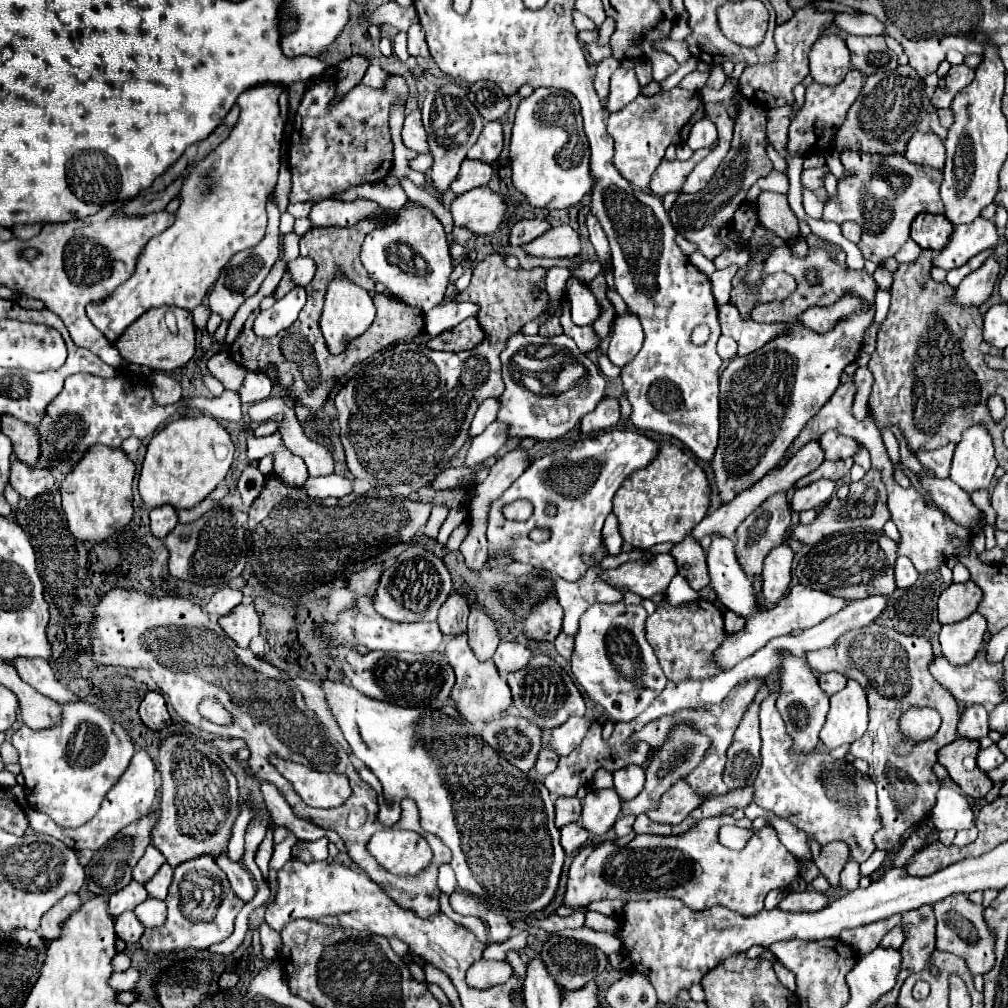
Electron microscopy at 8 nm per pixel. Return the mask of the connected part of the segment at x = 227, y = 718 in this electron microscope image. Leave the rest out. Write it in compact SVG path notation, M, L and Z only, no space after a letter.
M204 699L198 707L200 715L204 715L208 721L212 723L218 723L218 725L230 725L234 721L234 717L214 699Z

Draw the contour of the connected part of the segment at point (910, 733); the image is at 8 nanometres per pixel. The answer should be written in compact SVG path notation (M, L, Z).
M912 707L908 713L904 713L899 721L899 732L903 740L896 744L898 755L910 754L916 745L916 740L931 738L940 727L940 713L932 707Z

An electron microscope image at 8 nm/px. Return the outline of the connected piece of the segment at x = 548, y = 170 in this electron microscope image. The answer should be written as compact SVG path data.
M536 89L520 101L512 127L510 165L514 189L532 207L566 209L592 193L596 181L590 171L590 147L574 95L562 89Z

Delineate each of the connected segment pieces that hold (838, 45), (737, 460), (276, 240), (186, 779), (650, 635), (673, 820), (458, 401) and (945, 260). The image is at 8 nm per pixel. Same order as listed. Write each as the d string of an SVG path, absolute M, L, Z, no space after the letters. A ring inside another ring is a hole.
M822 35L810 49L810 75L816 83L838 85L850 71L850 51L842 37Z
M778 247L774 249L768 259L764 261L762 275L772 275L772 273L790 273L798 287L792 293L792 297L784 303L754 303L750 317L756 323L784 323L788 329L768 341L760 351L754 351L752 355L746 357L736 357L728 363L728 367L722 371L722 415L720 415L720 443L716 449L716 455L712 459L712 469L716 473L716 485L720 491L720 497L724 503L734 499L740 491L752 487L758 479L762 479L772 467L780 463L784 457L786 449L792 445L792 441L800 435L800 431L806 427L806 423L826 405L826 401L834 395L834 391L840 385L840 375L846 365L854 363L864 341L864 331L870 327L874 319L874 297L876 297L876 281L872 275L868 275L864 269L862 271L850 271L848 267L842 269L832 257L830 251L824 247L808 247L806 257L796 257L788 247ZM806 269L818 269L822 273L822 283L816 285L816 289L824 291L806 291L804 283L804 271ZM844 295L856 295L858 299L864 301L862 311L854 311L852 315L840 319L830 331L818 333L818 331L808 331L808 327L802 327L798 321L798 315L802 315L806 309L802 307L832 307L838 303Z
M270 193L268 197L268 205L266 205L266 211L268 211L268 229L266 229L266 237L254 247L254 249L248 249L248 251L240 251L236 253L228 267L220 273L220 279L214 283L214 287L210 289L210 295L208 295L208 305L214 313L218 313L222 319L232 319L234 313L238 311L238 307L248 299L252 297L260 283L264 281L264 277L268 275L268 271L272 269L272 265L280 259L280 231L278 231L278 225L280 225L280 209L274 201L274 193Z
M174 735L162 741L158 769L162 773L162 817L152 829L152 845L162 851L172 867L206 853L218 857L226 851L240 807L236 777L222 757L200 739Z
M662 599L656 605L656 611L646 619L646 641L652 645L660 667L664 675L670 681L684 681L684 679L702 679L716 675L718 671L712 671L712 651L724 641L724 619L722 611L706 601L696 599L684 605L670 605L668 599Z
M678 781L670 787L670 791L664 795L662 803L657 810L650 811L648 817L652 821L678 825L682 823L702 801L706 801L704 795L700 795L692 785L686 781Z
M488 255L474 267L468 289L454 293L454 301L472 301L480 307L476 317L484 331L484 339L476 347L462 353L446 353L428 349L422 343L400 341L394 347L378 353L376 361L360 367L356 375L340 387L336 395L340 439L346 451L346 463L356 479L366 481L372 487L388 487L398 495L408 495L410 491L424 489L424 483L430 483L432 475L442 471L442 461L450 461L452 455L468 441L468 427L476 407L484 399L498 397L500 391L504 391L500 377L500 353L508 335L520 331L528 321L544 315L550 303L544 277L546 269L542 267L532 271L512 271L502 263L502 255ZM536 285L540 287L540 295L534 295Z
M978 217L970 225L954 227L950 235L950 243L942 251L938 251L932 263L934 267L942 267L944 271L950 271L964 265L976 253L994 247L996 243L998 243L998 235L994 221Z

